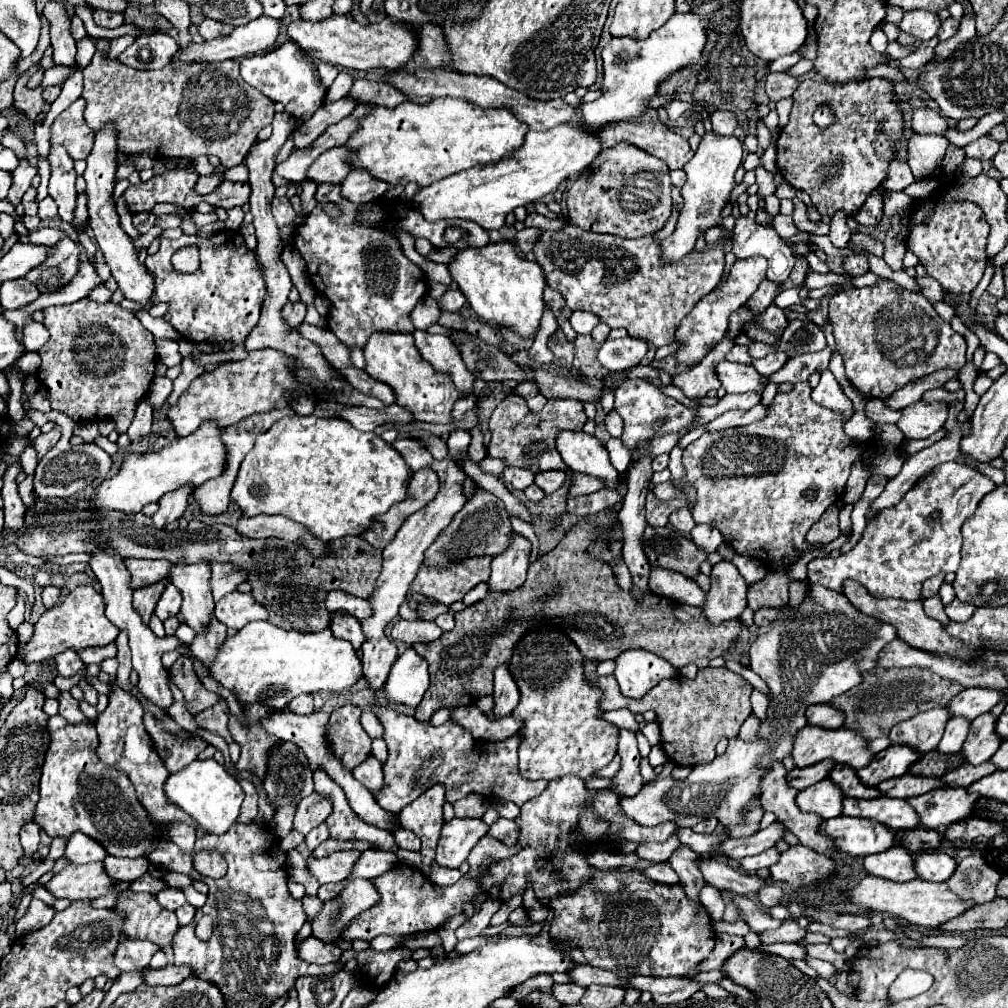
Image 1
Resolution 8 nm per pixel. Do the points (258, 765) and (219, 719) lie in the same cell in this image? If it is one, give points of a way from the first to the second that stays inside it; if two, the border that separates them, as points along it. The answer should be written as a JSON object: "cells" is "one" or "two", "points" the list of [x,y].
{"cells":"two","points":[[232,716],[229,721],[229,729],[232,731],[233,739],[239,743],[241,748],[241,756],[236,764]]}

